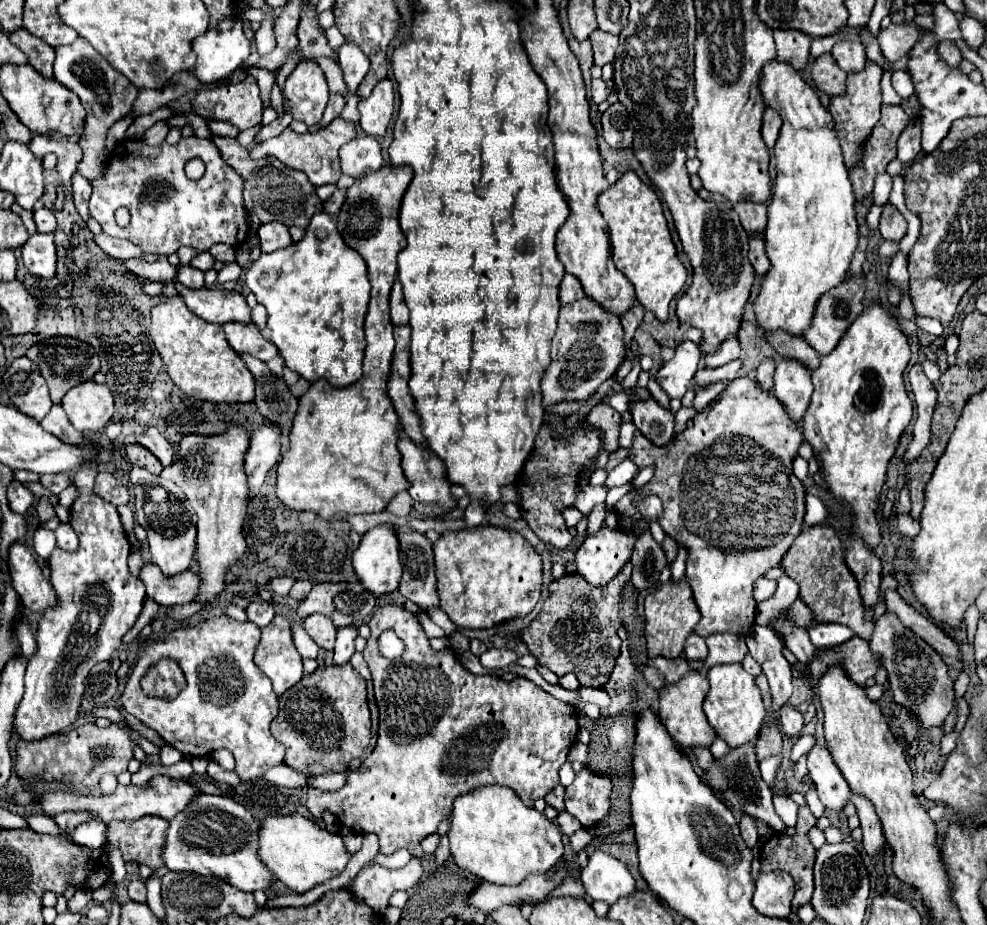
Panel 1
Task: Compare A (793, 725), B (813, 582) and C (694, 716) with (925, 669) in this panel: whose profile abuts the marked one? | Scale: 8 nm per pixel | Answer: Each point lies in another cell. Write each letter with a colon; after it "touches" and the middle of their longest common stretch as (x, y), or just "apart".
A: apart
B: touches (872, 632)
C: apart

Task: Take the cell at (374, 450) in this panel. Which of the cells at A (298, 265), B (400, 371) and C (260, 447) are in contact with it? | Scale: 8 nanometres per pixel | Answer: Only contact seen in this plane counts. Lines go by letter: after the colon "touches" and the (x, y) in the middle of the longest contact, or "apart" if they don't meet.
A: touches (365, 312)
B: touches (388, 379)
C: touches (280, 456)

